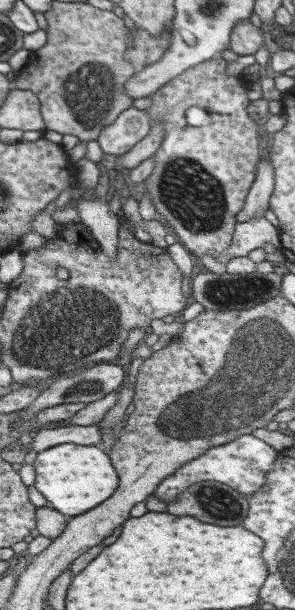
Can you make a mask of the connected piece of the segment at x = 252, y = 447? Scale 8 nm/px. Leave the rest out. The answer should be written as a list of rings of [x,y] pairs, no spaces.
[[[245,434],[229,443],[206,449],[202,456],[186,461],[177,471],[163,478],[158,488],[154,489],[154,494],[159,501],[167,503],[175,499],[176,495],[179,495],[193,483],[198,481],[218,481],[247,497],[260,490],[259,487],[263,485],[263,479],[266,479],[268,471],[272,469],[272,465],[275,464],[278,456],[279,452],[273,447],[252,434]]]

